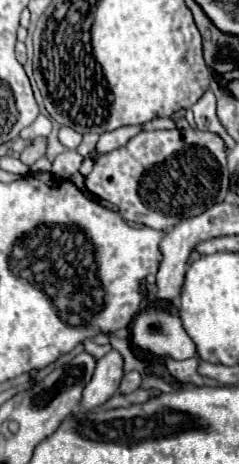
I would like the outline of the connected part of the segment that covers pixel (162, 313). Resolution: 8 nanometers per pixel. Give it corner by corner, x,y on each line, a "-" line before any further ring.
148,307
134,317
130,341
136,349
154,357
170,357
176,361
196,357
196,345
184,331
178,313
162,307

